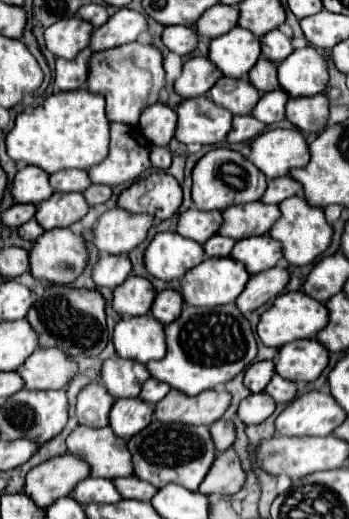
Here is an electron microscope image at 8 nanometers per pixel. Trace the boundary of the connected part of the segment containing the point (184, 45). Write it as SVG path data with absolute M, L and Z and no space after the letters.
M171 25L171 27L165 27L161 39L163 39L163 45L169 51L173 51L177 55L187 55L187 53L191 53L195 49L199 37L197 37L195 29L191 29L191 27Z

